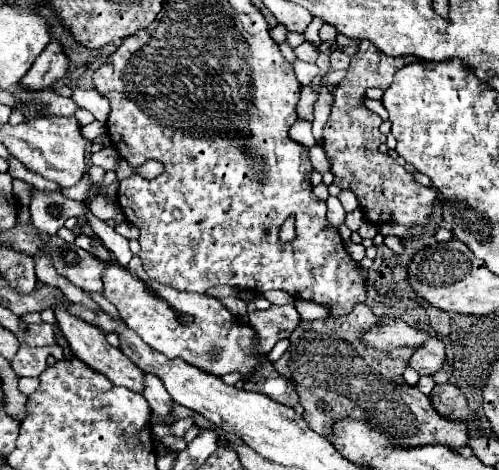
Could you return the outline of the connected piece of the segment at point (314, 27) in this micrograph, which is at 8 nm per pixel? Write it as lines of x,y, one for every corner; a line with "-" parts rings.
314,19
314,21
308,25
308,29
304,31
304,37
306,37
306,41
310,41
310,43
314,43
314,45
320,45
318,29
320,29
322,25
324,25
324,23
320,23
320,19

